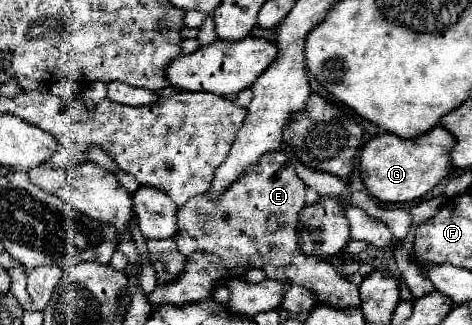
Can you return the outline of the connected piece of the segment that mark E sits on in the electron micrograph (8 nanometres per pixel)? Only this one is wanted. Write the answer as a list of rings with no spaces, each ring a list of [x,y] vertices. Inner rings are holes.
[[[279,150],[265,154],[259,164],[251,166],[219,200],[211,202],[205,196],[195,196],[185,202],[177,212],[177,226],[197,240],[197,250],[187,258],[185,274],[173,284],[157,284],[149,302],[153,306],[199,302],[212,297],[215,280],[241,278],[251,268],[259,268],[269,278],[309,288],[317,294],[321,304],[333,308],[359,308],[361,296],[353,282],[347,282],[337,268],[323,258],[301,254],[297,226],[299,212],[305,206],[305,192],[307,186],[297,178],[287,154]]]

